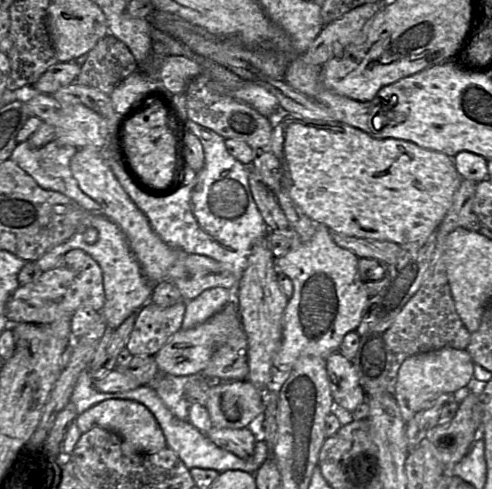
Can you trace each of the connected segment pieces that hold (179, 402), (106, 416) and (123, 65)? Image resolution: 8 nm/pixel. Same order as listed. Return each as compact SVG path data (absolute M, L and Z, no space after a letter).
M158 371L147 386L154 389L166 407L179 419L188 420L190 403L184 394L189 381L202 375L175 376Z
M104 400L77 415L75 422L82 434L94 427L117 433L124 442L124 453L127 455L155 453L167 447L165 436L154 415L146 406L133 400Z
M108 33L86 54L76 82L111 94L139 66L127 45Z

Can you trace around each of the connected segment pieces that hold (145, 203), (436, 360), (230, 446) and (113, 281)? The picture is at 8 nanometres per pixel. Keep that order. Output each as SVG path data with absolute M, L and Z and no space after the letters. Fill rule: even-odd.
M187 120L186 124L203 146L204 167L191 184L182 186L169 196L152 197L141 192L131 182L119 162L106 161L122 188L166 244L188 254L208 256L231 264L234 274L241 275L246 268L251 247L270 232L250 190L249 167L228 152L225 139L221 135L191 120Z
M444 347L408 357L399 368L394 393L404 421L410 421L438 396L454 394L458 389L466 387L474 381L473 374L474 362L467 350Z
M213 426L206 436L218 447L242 459L249 459L255 450L256 437L250 427L232 429Z
M90 212L83 223L65 242L66 252L73 249L81 249L91 256L102 270L105 304L101 311L106 329L96 342L95 350L88 369L99 367L105 355L107 346L111 340L113 329L117 328L126 318L137 311L146 303L151 302L150 297L153 285L145 278L139 262L132 252L127 238L121 229L102 213ZM88 227L94 227L98 231L98 240L94 244L88 244L84 240L84 231Z

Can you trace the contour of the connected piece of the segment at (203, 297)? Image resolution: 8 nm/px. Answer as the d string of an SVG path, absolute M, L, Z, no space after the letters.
M224 287L204 290L196 298L185 301L185 313L181 329L187 330L204 323L233 299L233 291Z

